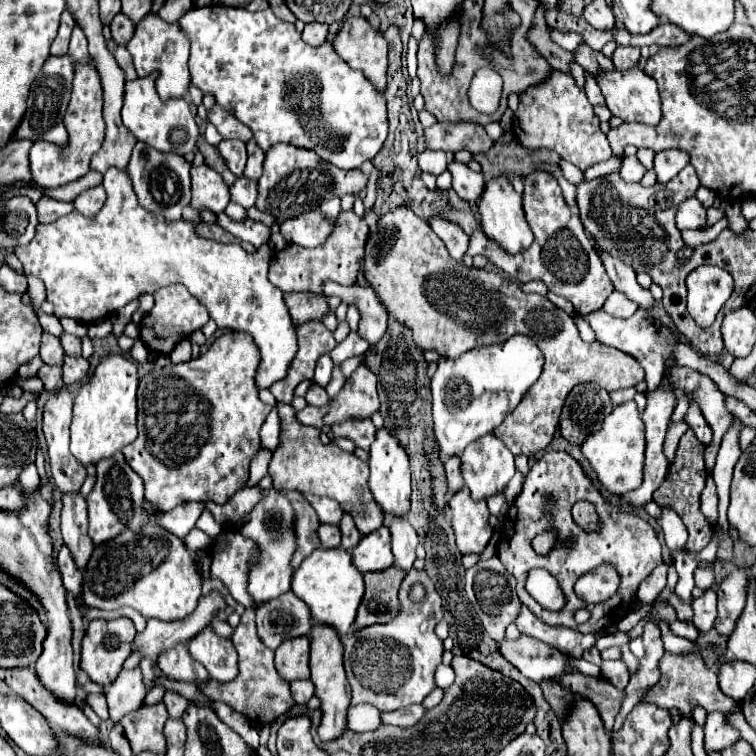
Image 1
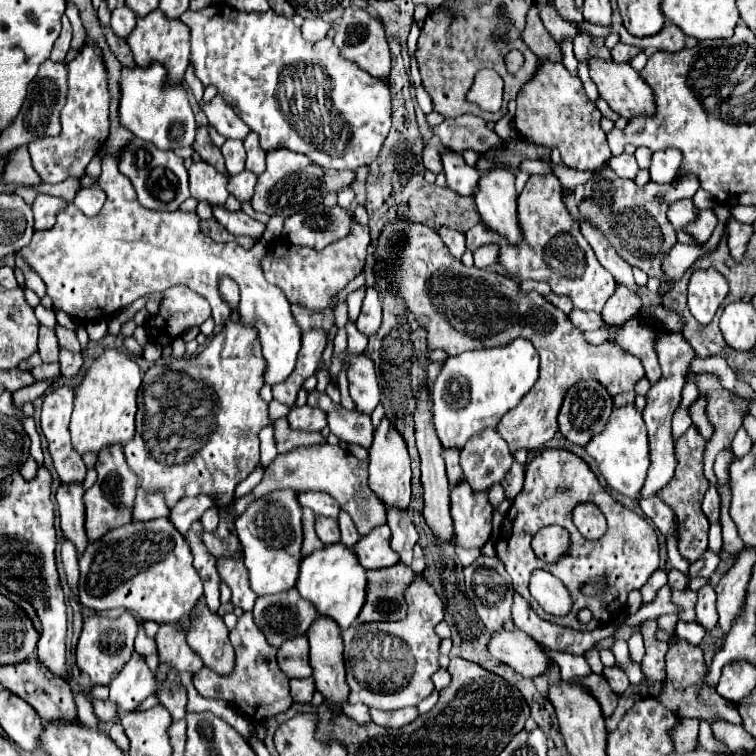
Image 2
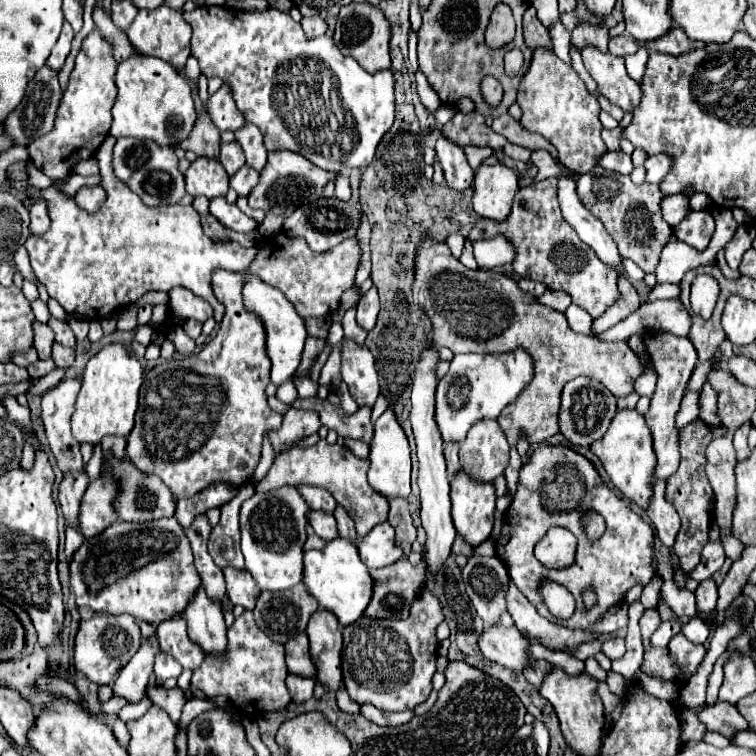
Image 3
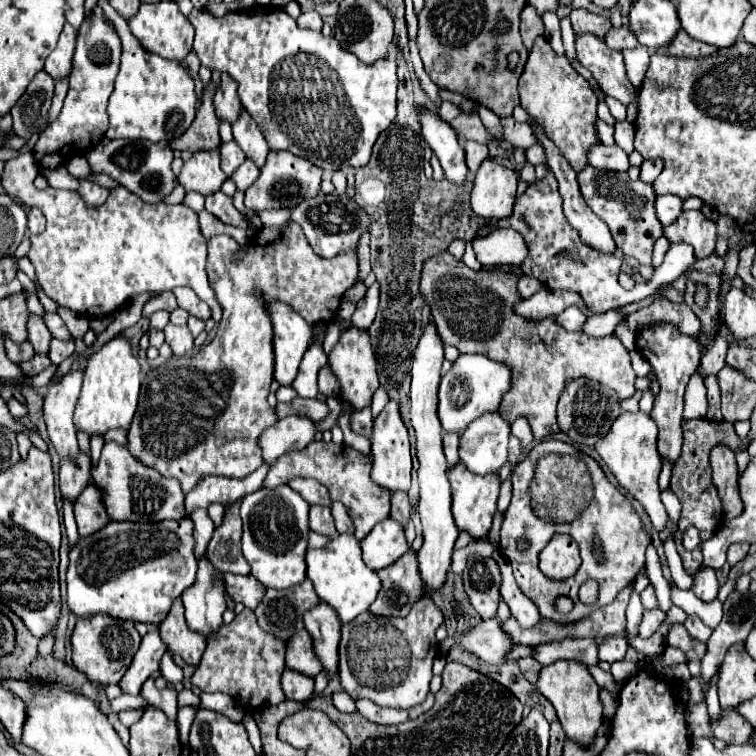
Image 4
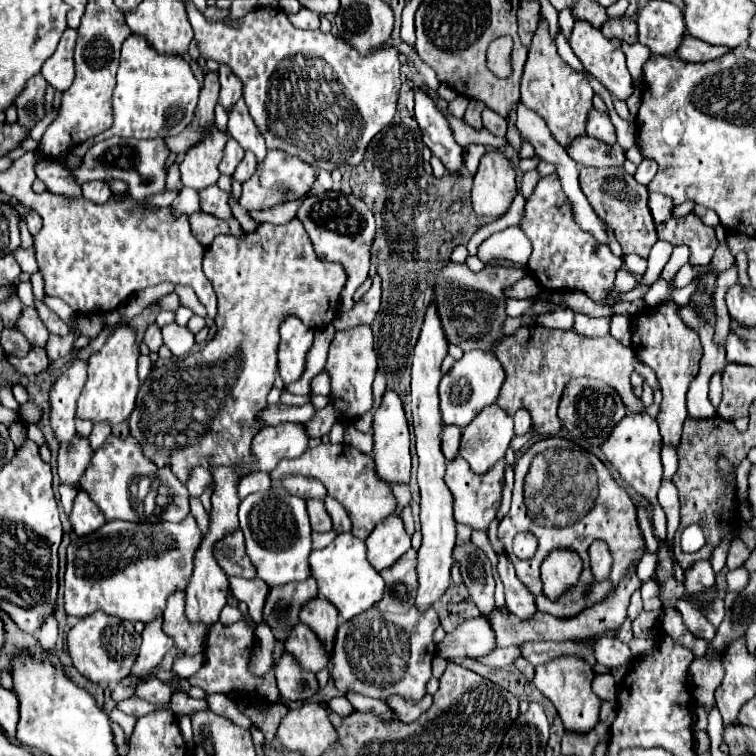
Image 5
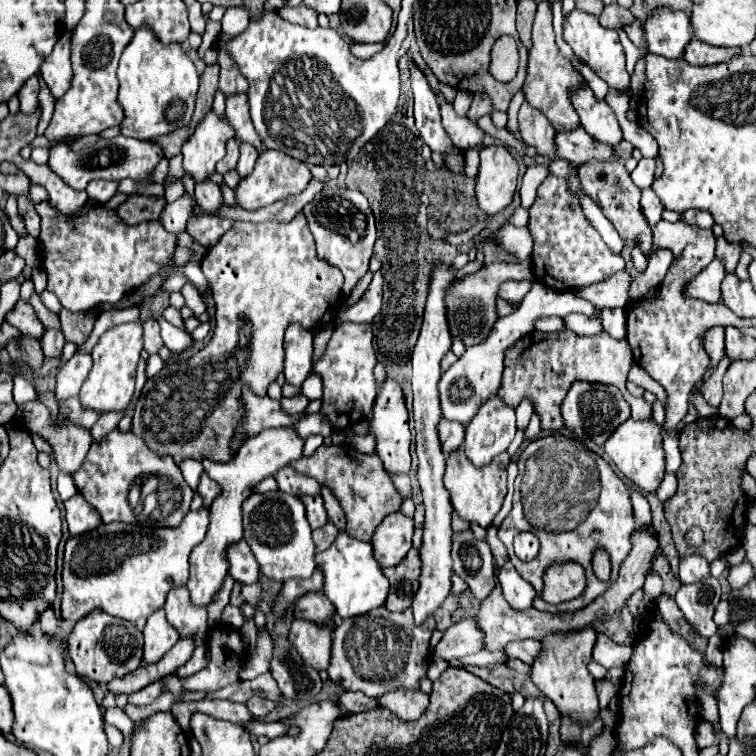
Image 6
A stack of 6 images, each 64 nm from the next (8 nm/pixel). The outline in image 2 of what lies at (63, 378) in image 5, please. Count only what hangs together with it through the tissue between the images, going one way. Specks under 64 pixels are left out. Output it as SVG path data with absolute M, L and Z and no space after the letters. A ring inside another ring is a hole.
M58 384L44 396L44 404L42 404L42 432L48 440L48 450L54 462L54 470L58 472L58 478L62 484L82 482L86 476L86 466L70 444L68 424L70 424L70 414L72 414L72 400L74 400L74 388L70 384Z

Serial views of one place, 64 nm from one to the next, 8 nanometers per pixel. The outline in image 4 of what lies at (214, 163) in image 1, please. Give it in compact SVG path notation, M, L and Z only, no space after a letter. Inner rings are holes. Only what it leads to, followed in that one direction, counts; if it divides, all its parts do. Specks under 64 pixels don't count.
M208 84L202 104L196 112L196 120L192 126L180 136L170 142L172 150L190 150L190 152L200 152L200 150L216 150L220 146L220 134L218 134L218 120L214 114L212 106L212 96L214 96L214 86Z

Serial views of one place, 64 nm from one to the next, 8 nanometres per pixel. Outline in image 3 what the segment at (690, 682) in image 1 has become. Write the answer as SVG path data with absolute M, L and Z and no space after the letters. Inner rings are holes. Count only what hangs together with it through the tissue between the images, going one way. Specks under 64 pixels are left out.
M676 634L670 640L668 650L670 650L670 658L674 660L674 664L680 672L680 674L676 674L676 686L684 688L688 684L688 680L696 674L698 666L702 664L706 650L702 644L692 644L690 640L686 640L684 634ZM718 700L714 704L706 704L696 716L700 722L706 724L708 730L718 732L726 738L730 738L736 730L746 730L746 720L740 716L736 706L728 702Z

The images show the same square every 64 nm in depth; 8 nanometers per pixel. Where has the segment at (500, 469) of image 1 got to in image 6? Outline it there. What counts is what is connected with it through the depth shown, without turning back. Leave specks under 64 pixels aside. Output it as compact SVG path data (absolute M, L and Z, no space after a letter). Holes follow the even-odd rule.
M492 396L484 402L484 406L480 406L478 414L466 426L462 448L468 460L476 468L482 468L510 446L514 434L514 410L508 408L498 396Z

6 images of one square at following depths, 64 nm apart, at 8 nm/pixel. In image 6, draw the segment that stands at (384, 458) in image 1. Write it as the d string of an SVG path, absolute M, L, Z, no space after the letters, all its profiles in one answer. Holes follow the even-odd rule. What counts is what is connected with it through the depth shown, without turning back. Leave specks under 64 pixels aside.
M386 378L382 388L378 390L374 410L372 410L372 420L370 420L370 430L376 436L376 454L384 464L384 470L388 474L406 474L410 472L410 430L408 430L408 410L404 406L404 394L400 386L392 380Z

